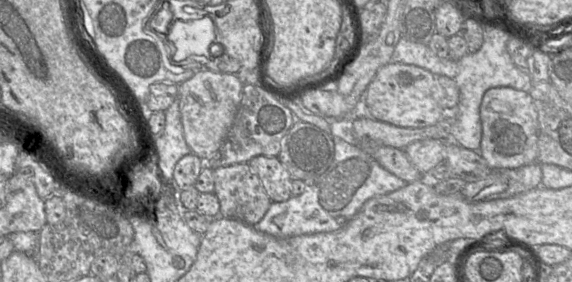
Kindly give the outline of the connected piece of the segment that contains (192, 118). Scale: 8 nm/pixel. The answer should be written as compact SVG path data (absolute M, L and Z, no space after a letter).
M199 70L190 79L178 84L177 97L183 136L192 153L201 159L210 158L224 142L240 105L243 84L236 74Z

